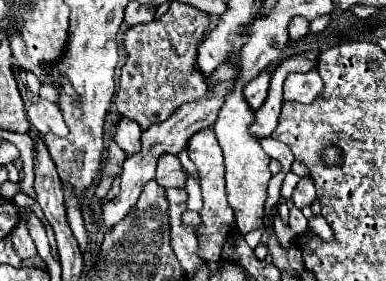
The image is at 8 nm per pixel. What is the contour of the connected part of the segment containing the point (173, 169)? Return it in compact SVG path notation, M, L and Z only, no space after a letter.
M161 154L157 162L155 180L167 188L185 188L187 172L175 154Z

